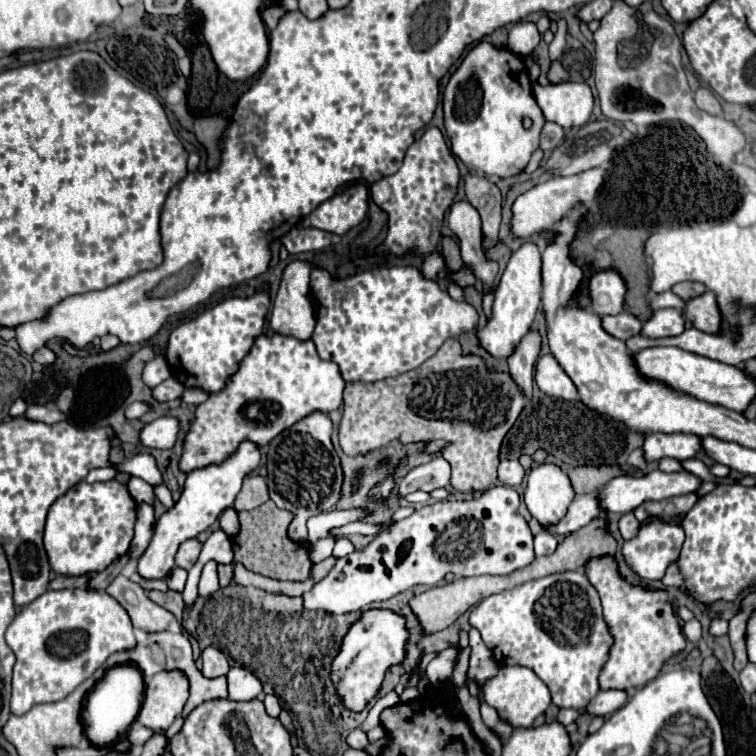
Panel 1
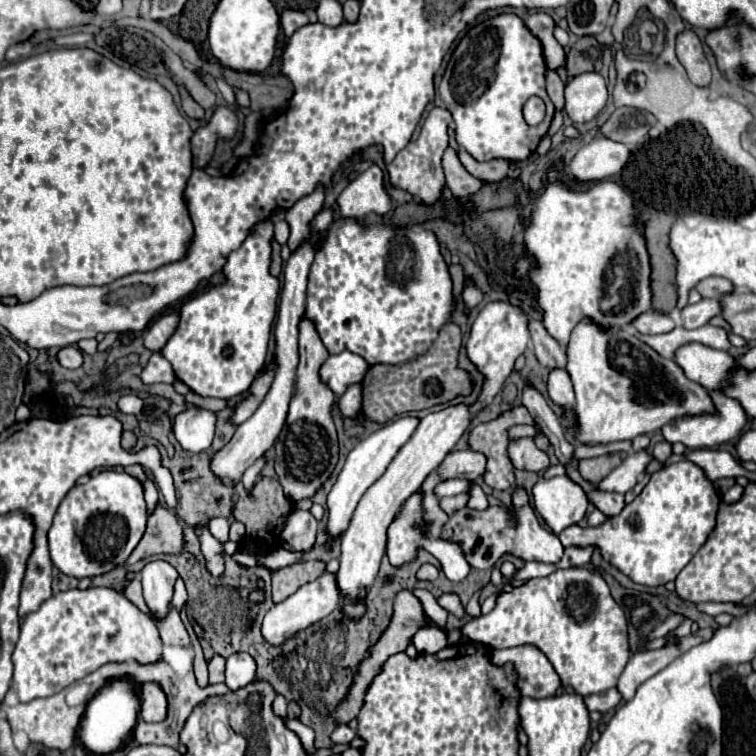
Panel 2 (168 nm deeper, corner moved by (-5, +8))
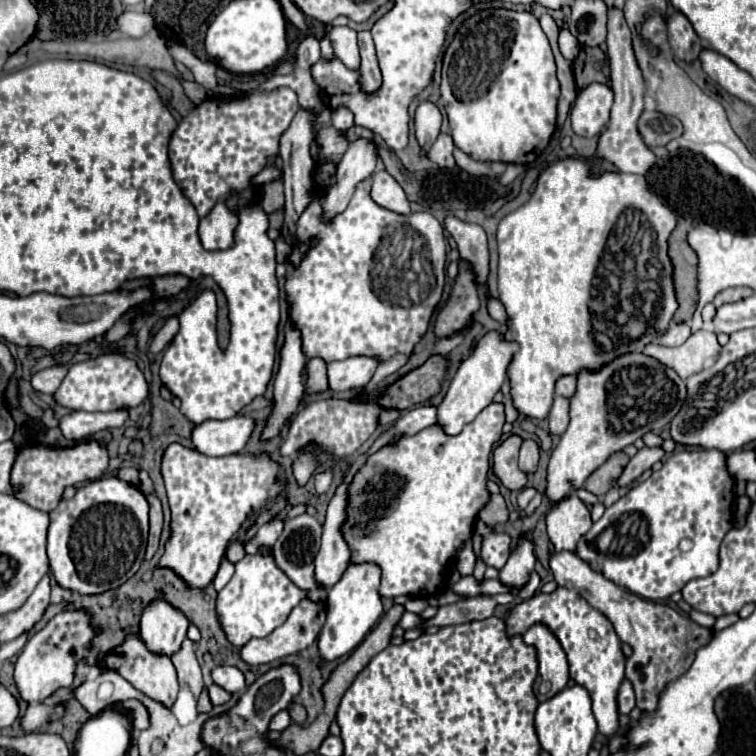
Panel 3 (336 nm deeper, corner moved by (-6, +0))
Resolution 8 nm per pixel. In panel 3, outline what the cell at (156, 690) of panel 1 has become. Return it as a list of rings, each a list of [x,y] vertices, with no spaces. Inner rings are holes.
[[[126,700],[120,706],[122,706],[122,710],[126,710],[132,716],[132,726],[136,730],[148,728],[148,712],[146,712],[146,708],[144,708],[142,702],[138,702],[138,700]]]

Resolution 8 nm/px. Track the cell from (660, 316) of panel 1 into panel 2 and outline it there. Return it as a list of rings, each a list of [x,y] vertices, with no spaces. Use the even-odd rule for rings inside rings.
[[[711,298],[711,300],[701,300],[697,304],[689,304],[679,314],[685,328],[699,328],[707,324],[713,316],[721,314],[721,306],[717,298]]]

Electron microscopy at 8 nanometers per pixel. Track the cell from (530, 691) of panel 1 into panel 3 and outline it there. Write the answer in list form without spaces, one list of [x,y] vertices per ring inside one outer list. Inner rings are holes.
[[[534,624],[524,634],[524,642],[536,646],[540,678],[550,684],[546,698],[558,694],[568,684],[568,660],[558,638],[546,628],[546,624]]]

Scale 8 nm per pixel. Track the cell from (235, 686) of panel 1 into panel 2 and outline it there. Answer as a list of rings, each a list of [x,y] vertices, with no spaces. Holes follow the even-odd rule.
[[[233,654],[227,658],[227,686],[231,690],[245,688],[257,680],[257,664],[249,654]]]

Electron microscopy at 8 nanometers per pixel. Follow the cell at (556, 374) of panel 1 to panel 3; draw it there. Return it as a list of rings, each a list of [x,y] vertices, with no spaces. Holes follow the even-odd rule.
[[[556,396],[554,398],[554,406],[552,406],[552,412],[550,412],[550,434],[554,436],[562,436],[568,428],[568,408],[570,408],[570,400],[568,398],[562,398],[562,396]]]

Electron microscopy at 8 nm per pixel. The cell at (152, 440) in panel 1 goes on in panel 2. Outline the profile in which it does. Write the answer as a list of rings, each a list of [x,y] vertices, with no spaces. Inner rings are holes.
[[[189,406],[173,418],[171,428],[183,450],[201,452],[211,446],[215,434],[215,414],[203,408]]]

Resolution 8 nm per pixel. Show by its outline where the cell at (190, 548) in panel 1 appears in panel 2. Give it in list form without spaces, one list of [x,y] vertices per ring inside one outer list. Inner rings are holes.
[[[157,506],[157,510],[149,516],[143,538],[139,540],[137,548],[131,552],[129,560],[121,564],[121,568],[137,564],[139,560],[145,560],[155,554],[177,554],[181,552],[181,548],[185,548],[185,534],[181,522],[171,510]]]

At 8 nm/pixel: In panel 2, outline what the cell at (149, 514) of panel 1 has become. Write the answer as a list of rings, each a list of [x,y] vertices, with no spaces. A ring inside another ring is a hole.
[[[147,478],[147,482],[143,484],[143,488],[145,488],[145,502],[147,502],[147,516],[151,516],[153,508],[157,508],[157,502],[159,502],[159,490],[151,482],[151,478]]]

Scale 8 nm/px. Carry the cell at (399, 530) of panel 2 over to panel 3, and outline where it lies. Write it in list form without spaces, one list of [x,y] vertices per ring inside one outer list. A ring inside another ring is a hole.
[[[490,402],[458,436],[444,432],[440,424],[432,424],[414,436],[400,434],[394,442],[382,446],[378,452],[366,458],[366,464],[354,474],[348,484],[346,520],[342,524],[342,536],[350,548],[352,564],[378,564],[382,570],[380,596],[396,598],[402,594],[414,598],[430,598],[446,592],[448,570],[462,550],[464,542],[472,538],[478,512],[490,502],[488,476],[492,470],[492,450],[502,438],[502,426],[506,422],[504,404]]]

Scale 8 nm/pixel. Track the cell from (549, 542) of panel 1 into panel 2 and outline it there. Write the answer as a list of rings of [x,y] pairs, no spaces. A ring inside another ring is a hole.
[[[677,462],[677,464],[671,464],[655,472],[649,484],[643,488],[641,496],[637,496],[631,504],[627,504],[619,516],[609,518],[603,526],[581,528],[575,524],[575,526],[565,528],[565,532],[557,536],[563,546],[595,544],[601,548],[603,558],[609,560],[615,568],[619,568],[623,574],[627,574],[633,582],[639,582],[645,586],[661,586],[661,584],[667,584],[669,580],[675,580],[675,576],[687,566],[687,562],[695,556],[695,552],[707,540],[709,532],[715,526],[715,514],[717,514],[719,500],[721,496],[713,490],[713,484],[705,478],[699,466],[695,466],[693,462]]]

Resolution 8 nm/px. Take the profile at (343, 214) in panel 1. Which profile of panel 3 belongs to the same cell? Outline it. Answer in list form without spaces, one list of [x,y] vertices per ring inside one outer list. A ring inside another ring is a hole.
[[[384,170],[374,172],[372,176],[372,198],[376,204],[398,212],[398,214],[410,214],[410,202],[402,190],[402,186]]]

